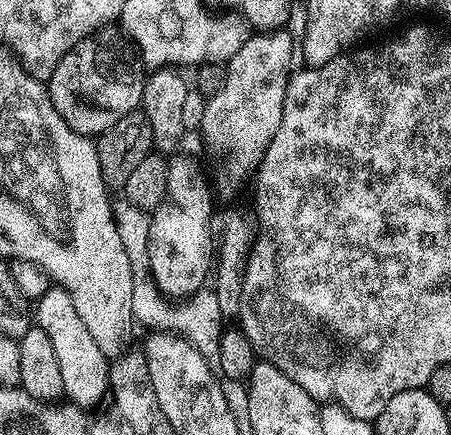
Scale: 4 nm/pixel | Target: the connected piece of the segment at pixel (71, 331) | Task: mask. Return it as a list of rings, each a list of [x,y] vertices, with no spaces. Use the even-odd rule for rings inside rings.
[[[51,287],[47,295],[36,298],[35,324],[51,335],[51,343],[55,346],[58,356],[59,371],[63,374],[64,396],[72,404],[82,407],[97,407],[101,400],[106,400],[111,389],[109,379],[110,358],[103,355],[95,343],[91,331],[79,319],[79,311],[75,311],[75,303],[66,289]]]

